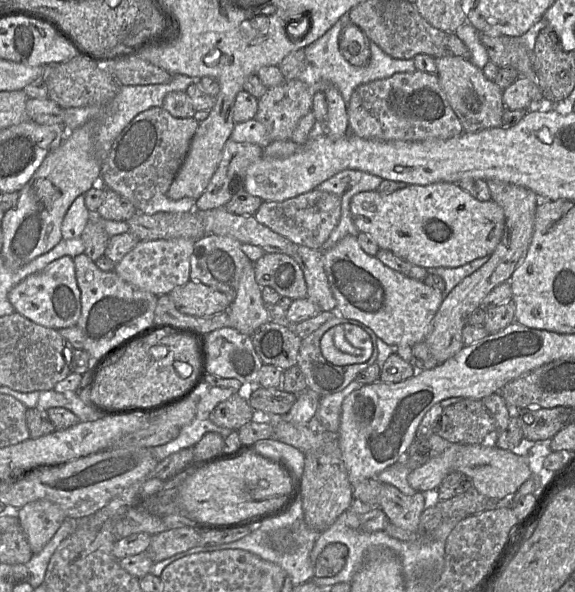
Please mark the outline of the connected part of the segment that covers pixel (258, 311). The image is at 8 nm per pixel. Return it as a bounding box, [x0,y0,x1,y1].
[226,261,272,336]

